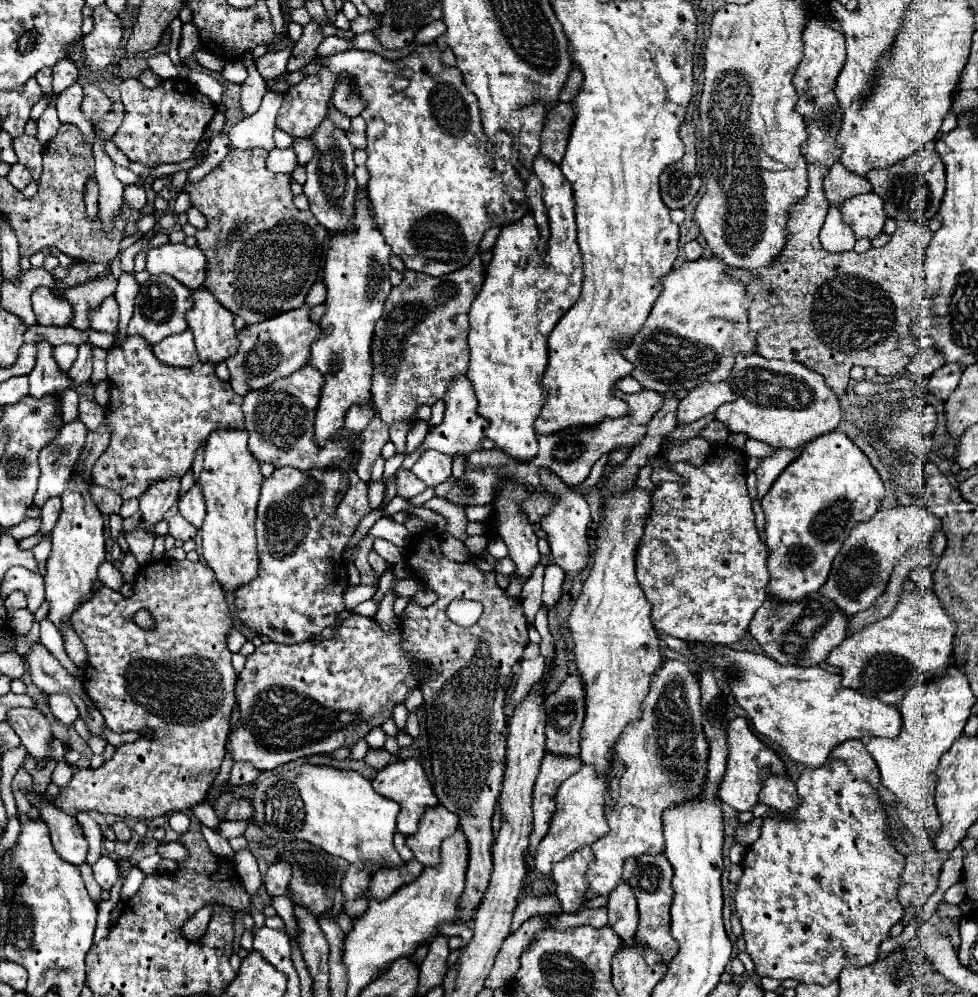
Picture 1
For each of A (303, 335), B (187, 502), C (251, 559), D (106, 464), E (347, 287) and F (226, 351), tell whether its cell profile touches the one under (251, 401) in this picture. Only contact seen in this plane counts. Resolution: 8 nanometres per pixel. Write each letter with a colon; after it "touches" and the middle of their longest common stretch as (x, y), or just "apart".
A: touches (276, 380)
B: apart
C: touches (248, 448)
D: touches (243, 413)
E: touches (317, 407)
F: apart

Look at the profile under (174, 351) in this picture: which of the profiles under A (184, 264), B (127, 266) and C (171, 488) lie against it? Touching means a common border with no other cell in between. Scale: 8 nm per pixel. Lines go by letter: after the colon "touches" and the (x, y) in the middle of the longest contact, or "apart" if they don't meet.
A: apart
B: apart
C: apart

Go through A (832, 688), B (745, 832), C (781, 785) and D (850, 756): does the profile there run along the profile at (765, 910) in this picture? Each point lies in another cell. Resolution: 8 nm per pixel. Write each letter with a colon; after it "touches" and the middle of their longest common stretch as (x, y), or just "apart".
A: touches (817, 767)
B: touches (759, 834)
C: touches (798, 806)
D: touches (858, 778)

